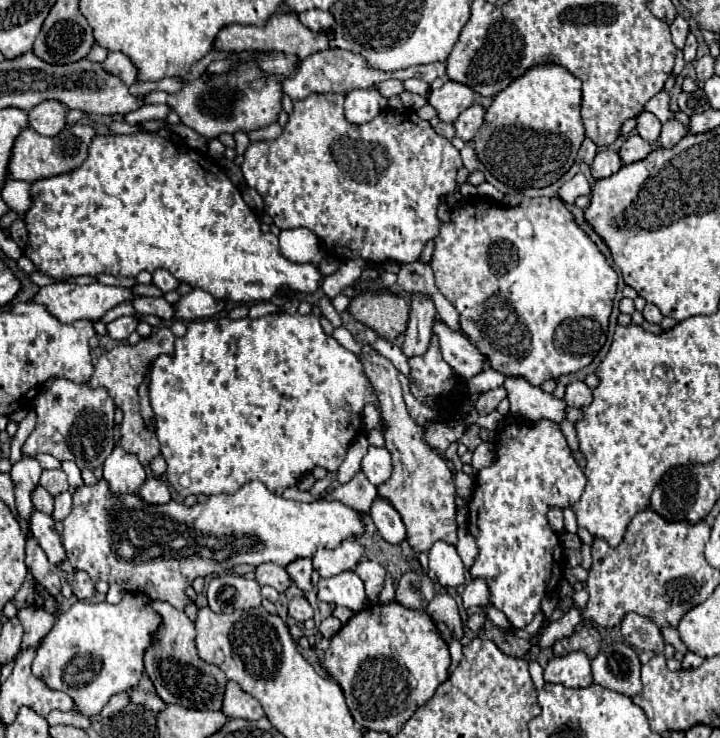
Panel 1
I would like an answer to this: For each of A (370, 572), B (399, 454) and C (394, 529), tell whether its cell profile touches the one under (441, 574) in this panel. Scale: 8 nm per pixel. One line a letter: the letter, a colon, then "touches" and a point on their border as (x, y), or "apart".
A: apart
B: touches (441, 541)
C: apart

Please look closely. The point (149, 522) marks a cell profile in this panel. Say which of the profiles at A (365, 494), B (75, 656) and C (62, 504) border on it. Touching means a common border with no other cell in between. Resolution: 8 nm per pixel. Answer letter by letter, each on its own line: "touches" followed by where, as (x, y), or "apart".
A: touches (343, 503)
B: touches (140, 593)
C: touches (71, 508)

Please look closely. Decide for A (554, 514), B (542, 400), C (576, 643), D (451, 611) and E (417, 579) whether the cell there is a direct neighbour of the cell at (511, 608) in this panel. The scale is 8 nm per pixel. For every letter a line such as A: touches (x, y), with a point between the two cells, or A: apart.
A: touches (547, 518)
B: touches (538, 421)
C: apart
D: apart
E: apart

